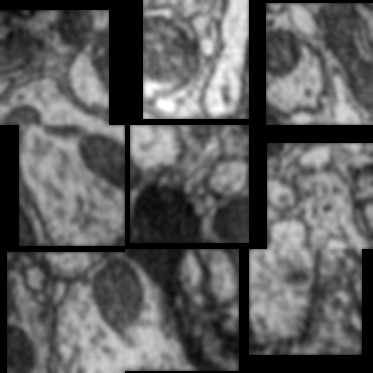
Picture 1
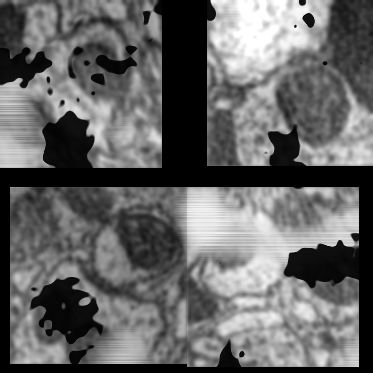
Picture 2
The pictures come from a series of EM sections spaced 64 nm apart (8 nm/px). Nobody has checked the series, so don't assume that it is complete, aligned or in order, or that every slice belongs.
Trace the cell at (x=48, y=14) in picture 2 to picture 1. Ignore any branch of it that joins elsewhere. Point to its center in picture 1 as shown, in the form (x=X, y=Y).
(x=288, y=242)

